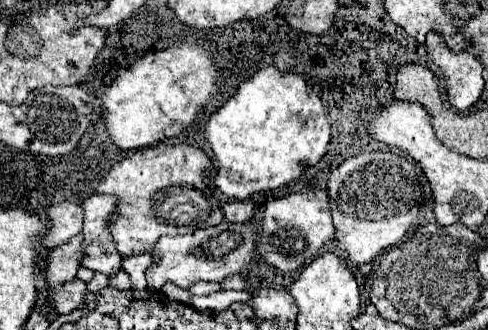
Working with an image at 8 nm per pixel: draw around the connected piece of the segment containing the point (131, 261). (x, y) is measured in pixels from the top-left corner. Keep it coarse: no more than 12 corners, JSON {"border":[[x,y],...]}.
{"border":[[150,254],[122,260],[134,290],[148,288],[144,270],[152,262]]}

